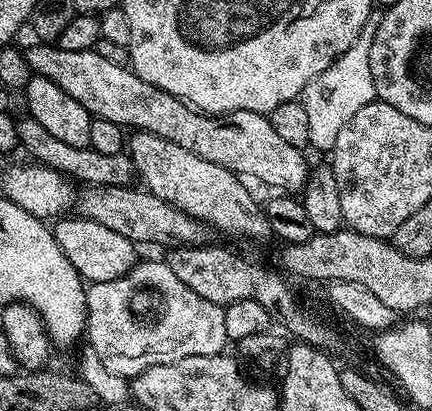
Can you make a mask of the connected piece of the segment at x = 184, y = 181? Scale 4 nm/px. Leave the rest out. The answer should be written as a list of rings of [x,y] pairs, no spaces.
[[[133,132],[126,141],[126,152],[132,159],[132,166],[138,177],[141,177],[143,188],[172,204],[179,211],[196,220],[207,223],[213,230],[220,233],[229,233],[232,237],[264,237],[269,236],[268,218],[262,212],[261,202],[252,198],[252,193],[243,185],[245,183],[239,176],[218,166],[207,159],[199,158],[193,151],[172,143],[170,139],[160,138],[156,134]]]

